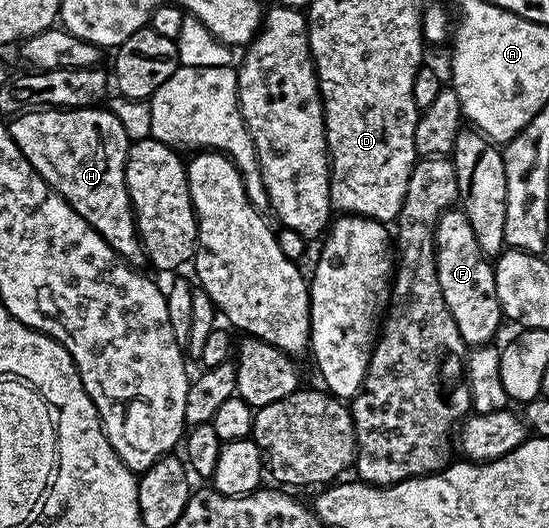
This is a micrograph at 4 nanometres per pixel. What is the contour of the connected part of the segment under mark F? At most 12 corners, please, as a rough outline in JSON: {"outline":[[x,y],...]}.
{"outline":[[464,211],[443,212],[433,247],[461,340],[503,324],[493,263]]}

